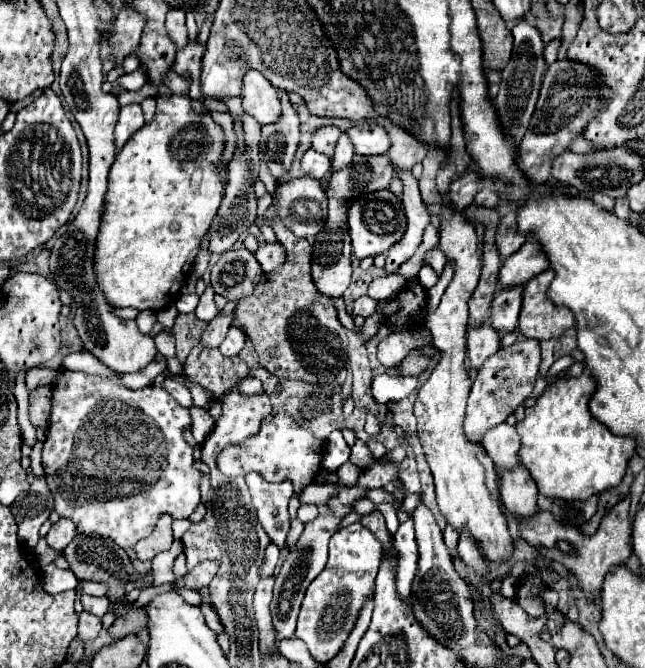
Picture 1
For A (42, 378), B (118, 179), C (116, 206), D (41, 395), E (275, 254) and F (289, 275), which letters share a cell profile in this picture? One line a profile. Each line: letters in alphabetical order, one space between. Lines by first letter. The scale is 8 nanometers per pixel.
A
B C
D
E
F

